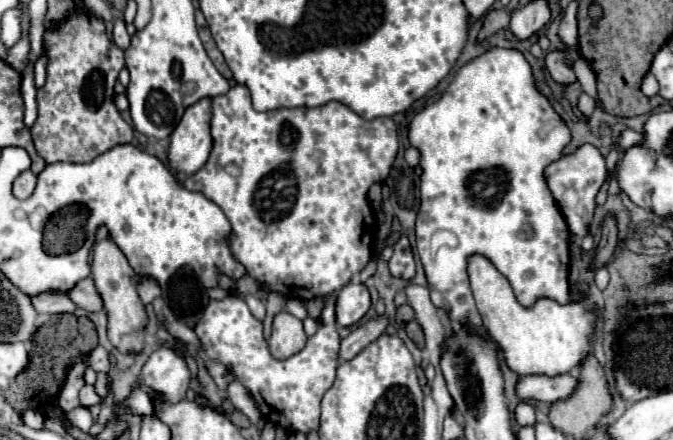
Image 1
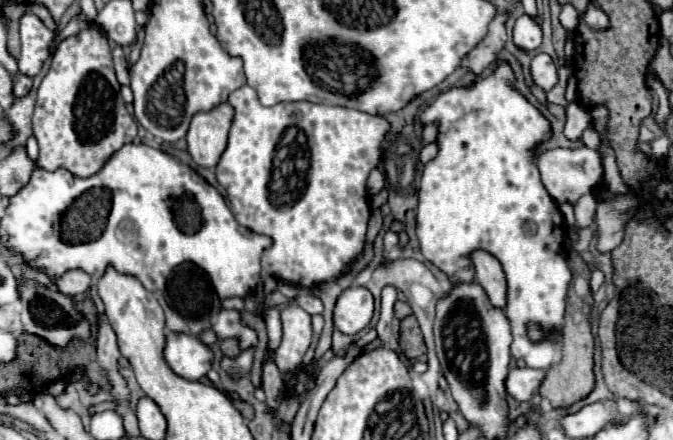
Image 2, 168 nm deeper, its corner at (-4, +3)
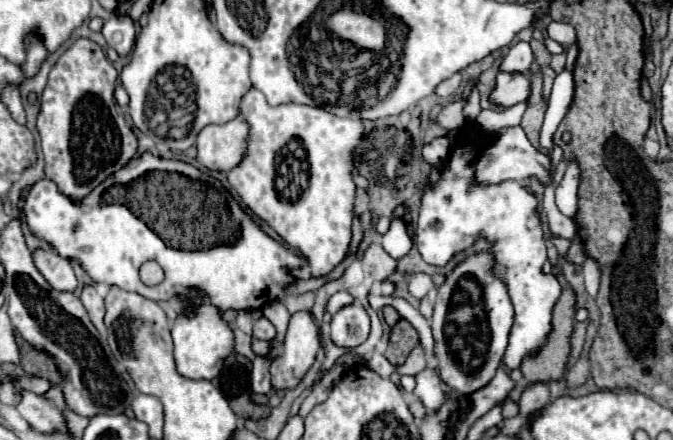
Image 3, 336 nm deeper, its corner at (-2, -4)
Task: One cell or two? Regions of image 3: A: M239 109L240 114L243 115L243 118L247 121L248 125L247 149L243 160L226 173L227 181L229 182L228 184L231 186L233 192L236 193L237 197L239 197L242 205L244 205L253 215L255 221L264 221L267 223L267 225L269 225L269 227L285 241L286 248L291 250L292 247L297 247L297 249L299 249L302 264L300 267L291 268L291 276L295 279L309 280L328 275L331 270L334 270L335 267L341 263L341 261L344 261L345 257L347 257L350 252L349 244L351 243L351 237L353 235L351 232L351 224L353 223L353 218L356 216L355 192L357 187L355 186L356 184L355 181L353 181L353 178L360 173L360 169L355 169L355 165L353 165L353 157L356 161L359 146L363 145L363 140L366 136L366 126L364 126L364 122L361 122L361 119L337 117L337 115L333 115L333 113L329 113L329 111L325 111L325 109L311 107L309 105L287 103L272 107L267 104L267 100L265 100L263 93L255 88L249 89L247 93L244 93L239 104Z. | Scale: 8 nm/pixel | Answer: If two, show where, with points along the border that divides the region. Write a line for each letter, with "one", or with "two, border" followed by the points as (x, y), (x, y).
A: one

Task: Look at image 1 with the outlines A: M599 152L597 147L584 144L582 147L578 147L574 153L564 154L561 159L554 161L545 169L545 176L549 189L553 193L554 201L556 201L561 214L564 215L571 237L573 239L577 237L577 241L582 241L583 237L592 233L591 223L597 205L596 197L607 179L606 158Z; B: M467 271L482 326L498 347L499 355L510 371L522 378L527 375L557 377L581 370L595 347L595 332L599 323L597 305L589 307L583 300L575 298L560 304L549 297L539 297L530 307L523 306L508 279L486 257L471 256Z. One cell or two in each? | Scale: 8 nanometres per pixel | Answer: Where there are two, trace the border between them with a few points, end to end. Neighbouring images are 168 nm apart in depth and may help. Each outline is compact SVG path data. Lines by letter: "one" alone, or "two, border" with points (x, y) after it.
A: one
B: one

